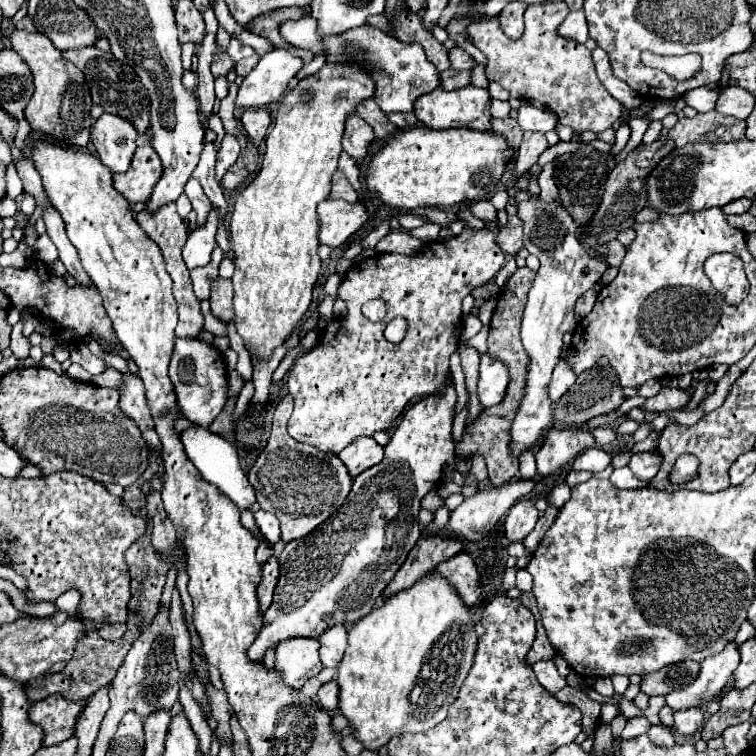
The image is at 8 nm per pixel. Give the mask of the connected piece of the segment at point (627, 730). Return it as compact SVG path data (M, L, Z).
M644 716L629 719L621 734L622 739L630 739L647 733L651 724Z

